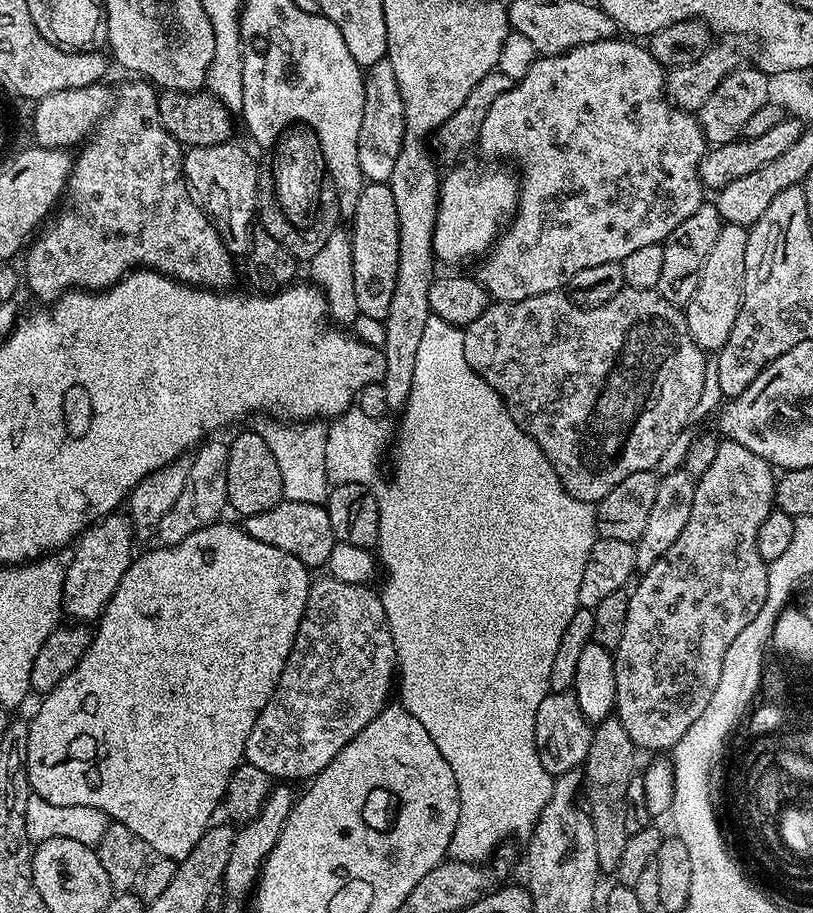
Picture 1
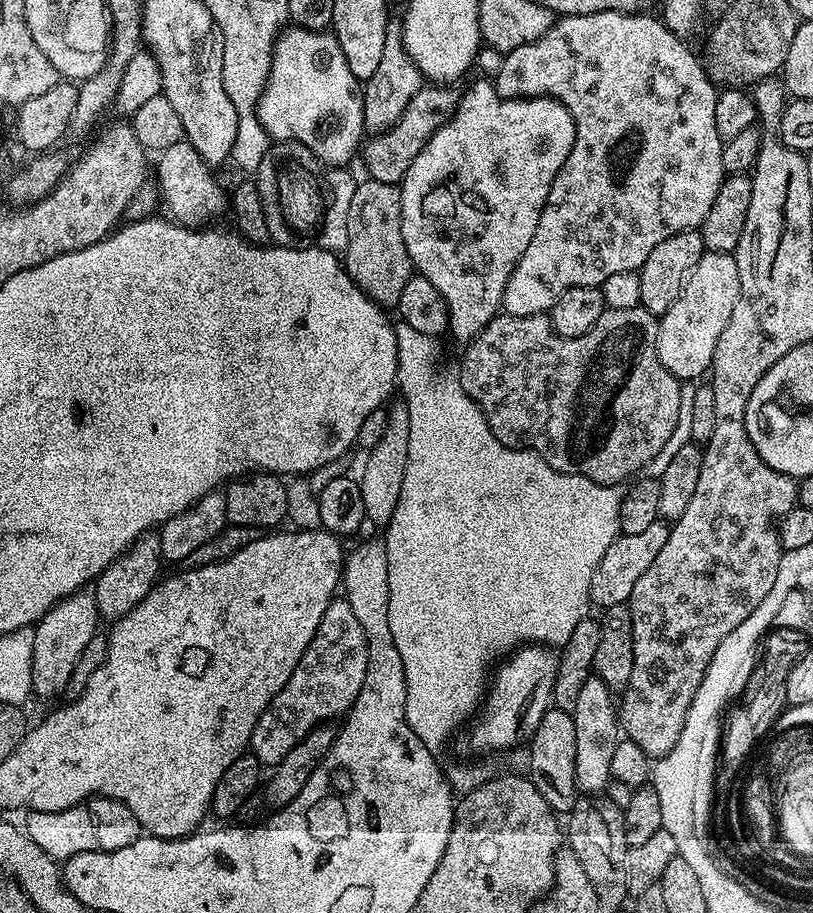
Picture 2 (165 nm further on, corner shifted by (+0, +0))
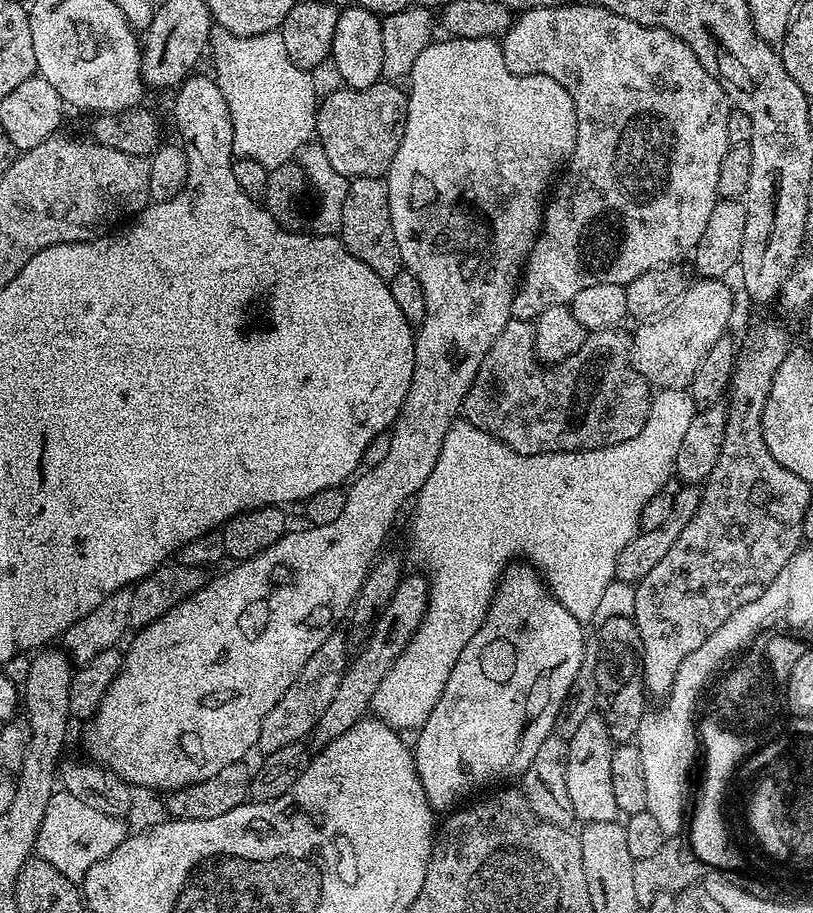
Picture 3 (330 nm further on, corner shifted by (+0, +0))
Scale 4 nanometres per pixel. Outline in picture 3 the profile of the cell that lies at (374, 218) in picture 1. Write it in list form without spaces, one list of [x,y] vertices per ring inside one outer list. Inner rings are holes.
[[[357,176],[349,179],[346,198],[342,202],[342,220],[338,238],[378,278],[392,280],[394,274],[402,271],[398,241],[394,238],[394,226],[390,222],[390,202],[388,201],[388,185],[379,176]]]

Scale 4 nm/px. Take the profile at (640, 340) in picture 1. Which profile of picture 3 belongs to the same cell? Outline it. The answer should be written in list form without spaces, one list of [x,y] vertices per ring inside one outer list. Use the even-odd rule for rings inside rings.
[[[515,318],[508,320],[502,334],[498,334],[498,338],[494,338],[486,358],[482,358],[482,366],[478,366],[478,374],[474,378],[470,390],[464,396],[463,419],[469,420],[478,430],[486,430],[486,434],[490,434],[501,440],[506,446],[510,446],[510,450],[527,456],[546,454],[547,452],[589,452],[599,448],[609,448],[622,442],[630,442],[630,438],[634,438],[640,433],[642,426],[646,426],[648,412],[652,409],[653,393],[650,391],[648,381],[642,378],[642,374],[634,363],[633,341],[630,339],[629,333],[620,331],[624,330],[604,328],[601,332],[591,333],[586,338],[586,342],[582,342],[580,349],[574,354],[570,354],[570,358],[564,360],[562,366],[545,366],[536,354],[535,327],[526,320]]]

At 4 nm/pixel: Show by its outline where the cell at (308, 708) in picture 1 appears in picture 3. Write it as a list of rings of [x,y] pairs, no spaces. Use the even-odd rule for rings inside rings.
[[[333,634],[330,638],[326,638],[326,642],[322,642],[322,646],[318,646],[318,650],[314,650],[314,654],[310,654],[310,662],[306,662],[306,666],[302,666],[302,670],[298,674],[298,678],[294,678],[290,690],[286,690],[286,694],[282,694],[282,698],[278,698],[274,710],[270,710],[270,714],[266,714],[260,731],[259,751],[273,754],[311,737],[318,718],[322,718],[326,706],[330,706],[330,701],[334,699],[334,694],[338,691],[338,682],[342,682],[344,672],[348,668],[350,651],[348,652],[347,647],[349,648],[349,645],[343,635]]]

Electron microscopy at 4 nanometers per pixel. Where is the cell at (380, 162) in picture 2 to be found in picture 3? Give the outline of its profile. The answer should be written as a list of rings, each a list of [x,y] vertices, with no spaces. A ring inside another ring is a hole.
[[[392,82],[369,88],[337,88],[337,92],[320,100],[316,109],[315,135],[326,152],[327,161],[347,178],[383,177],[404,137],[404,119],[408,113],[405,89]]]

